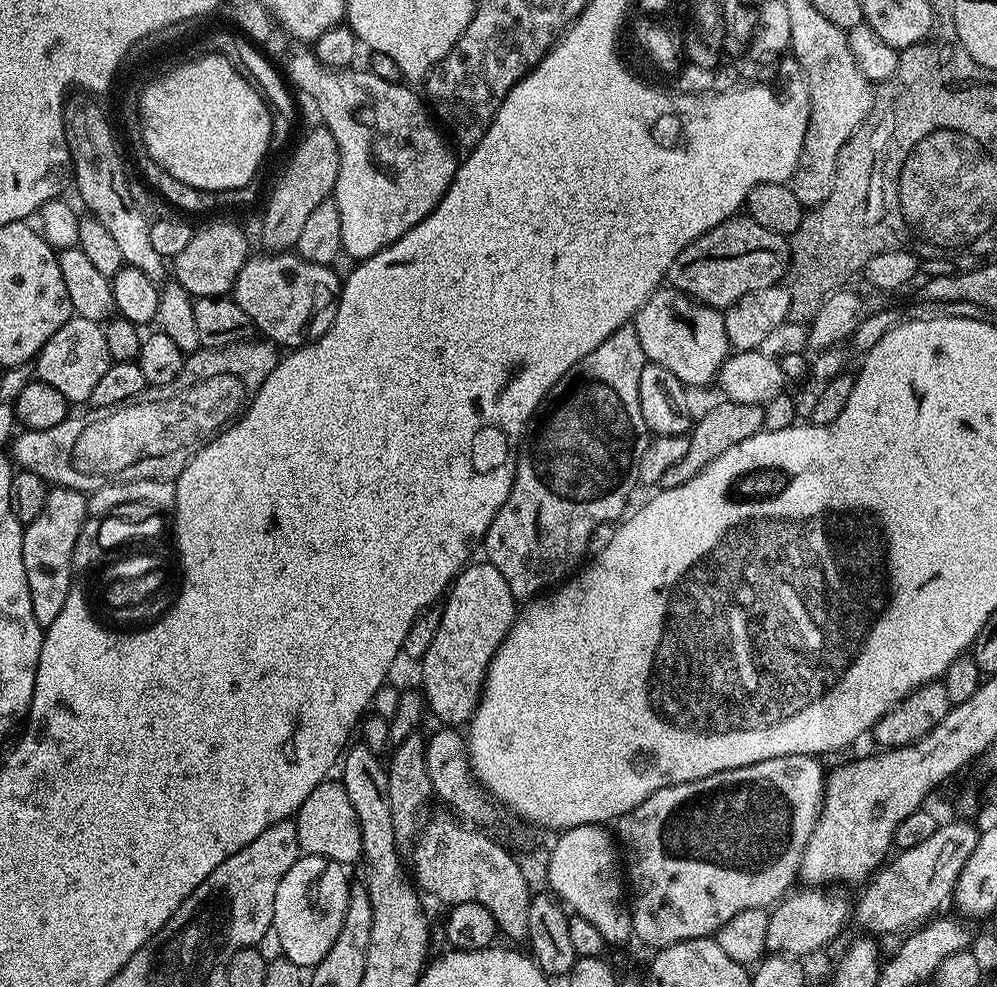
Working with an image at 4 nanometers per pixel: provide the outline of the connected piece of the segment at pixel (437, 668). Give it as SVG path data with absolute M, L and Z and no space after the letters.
M469 563L452 581L442 604L438 634L434 634L430 650L426 650L418 662L424 703L427 711L441 720L441 725L464 726L472 719L488 664L512 629L517 615L516 596L510 586L506 586L506 578L502 578L492 564Z

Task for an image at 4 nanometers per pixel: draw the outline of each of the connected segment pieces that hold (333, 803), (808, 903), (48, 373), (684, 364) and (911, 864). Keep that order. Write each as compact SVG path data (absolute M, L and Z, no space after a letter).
M329 778L310 790L310 798L302 802L294 819L301 853L321 856L345 866L361 859L362 830L358 826L358 814L354 814L354 806L346 795L344 785L335 779Z
M808 886L805 892L793 891L785 895L768 912L766 926L766 949L772 954L783 954L793 958L805 958L811 952L824 948L850 920L850 900L840 890L825 890L820 886Z
M73 314L34 357L35 379L46 382L46 386L54 386L58 394L68 399L69 405L83 405L90 394L94 394L94 385L102 379L102 374L106 374L111 363L103 327L95 320Z
M671 286L657 288L637 310L634 327L638 342L642 342L645 361L666 366L666 370L670 370L670 374L686 386L692 387L693 384L700 388L703 384L712 384L724 360L730 355L723 311L697 304L686 293Z
M952 820L949 824L941 823L934 830L934 834L930 834L930 838L926 838L926 842L918 842L918 846L913 848L905 848L903 850L897 851L895 854L863 885L864 893L860 896L860 901L855 901L854 904L854 924L860 928L865 928L865 933L876 934L872 932L900 932L903 933L905 930L911 929L913 926L919 925L921 922L927 921L929 918L935 917L937 913L941 911L940 907L944 903L949 903L950 897L955 893L956 883L958 882L958 874L962 874L962 866L966 866L966 858L970 858L970 854L974 854L974 846L976 845L976 837L978 835L978 828L975 828L972 824L967 824L964 820Z

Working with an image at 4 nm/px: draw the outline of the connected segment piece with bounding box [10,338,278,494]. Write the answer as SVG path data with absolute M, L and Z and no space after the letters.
M263 338L240 340L237 344L221 348L201 348L198 352L185 355L178 378L155 389L151 393L152 400L137 398L128 402L128 416L134 416L132 412L136 410L138 418L142 416L142 420L138 420L142 436L132 436L136 424L130 420L130 426L124 428L130 432L130 438L122 440L122 456L120 452L106 454L102 448L96 452L88 440L80 440L84 438L80 433L82 420L76 414L69 414L65 420L58 422L58 426L50 426L50 430L21 431L10 445L11 459L17 469L38 474L49 485L87 494L100 488L102 472L112 472L134 462L136 458L168 450L168 480L175 481L184 467L251 404L262 382L266 382L266 378L270 378L276 369L277 359L277 345Z

